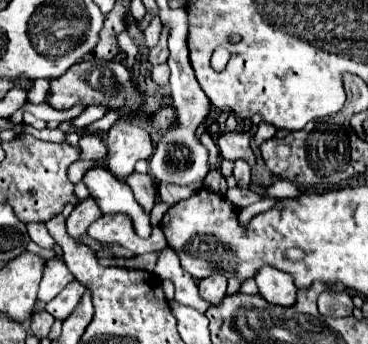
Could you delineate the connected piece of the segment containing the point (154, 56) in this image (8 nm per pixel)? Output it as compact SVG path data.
M163 27L163 35L161 35L161 41L157 47L153 47L149 51L149 63L151 65L159 65L159 63L167 63L167 29Z

